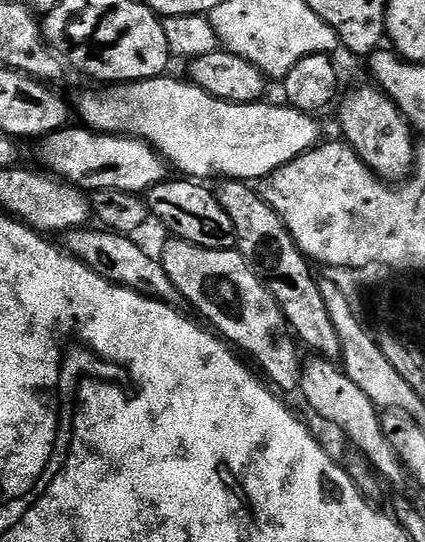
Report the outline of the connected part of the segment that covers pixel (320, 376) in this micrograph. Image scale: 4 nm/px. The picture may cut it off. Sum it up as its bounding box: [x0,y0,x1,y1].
[298,357,405,484]

